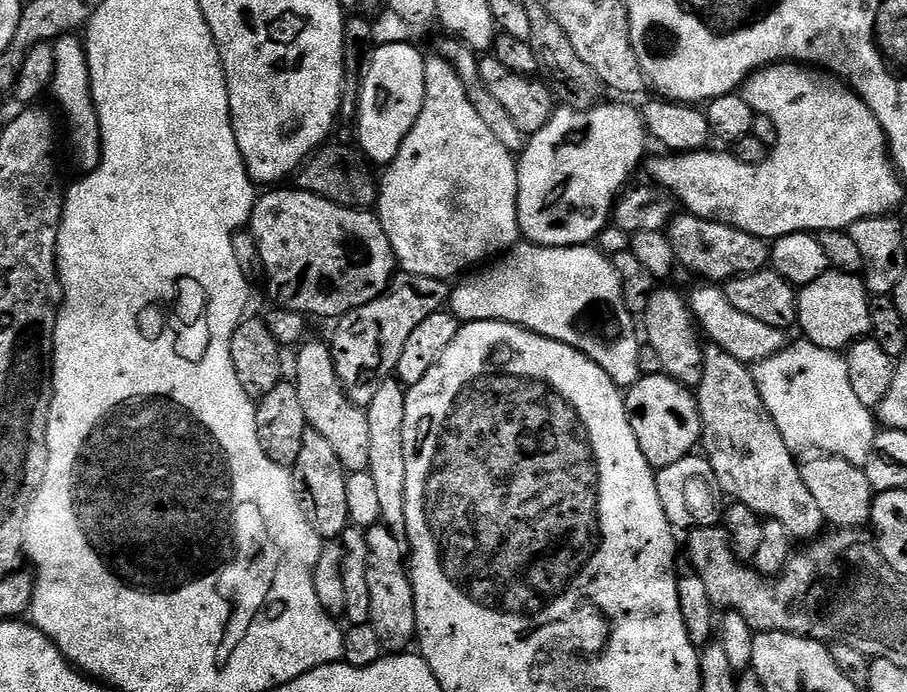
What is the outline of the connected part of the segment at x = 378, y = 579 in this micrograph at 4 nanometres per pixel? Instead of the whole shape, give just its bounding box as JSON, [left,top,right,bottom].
[367,522,416,654]

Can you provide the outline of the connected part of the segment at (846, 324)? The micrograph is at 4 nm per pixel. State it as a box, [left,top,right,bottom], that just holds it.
[796,270,872,352]

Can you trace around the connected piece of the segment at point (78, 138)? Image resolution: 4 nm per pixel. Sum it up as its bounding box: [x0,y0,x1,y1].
[50,34,100,173]

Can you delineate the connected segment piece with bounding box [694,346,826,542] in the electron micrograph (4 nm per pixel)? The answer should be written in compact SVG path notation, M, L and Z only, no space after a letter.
M715 346L705 347L704 350L704 377L700 383L700 387L695 389L694 395L698 402L698 410L700 411L700 438L702 441L703 455L710 462L710 466L714 470L714 474L720 483L720 489L724 491L725 497L731 498L735 503L742 506L750 506L750 510L754 510L761 518L768 520L777 520L780 525L788 532L789 537L793 541L804 540L800 542L811 542L825 531L826 521L822 510L818 507L818 502L814 498L814 494L810 494L810 490L806 490L806 482L802 482L802 474L800 473L800 464L795 460L793 449L786 446L786 442L782 438L782 434L778 430L778 426L774 426L774 418L770 418L770 410L766 410L766 406L762 402L762 398L758 394L758 386L752 377L752 368L742 363L738 358L734 358L730 354L726 354L726 350Z

